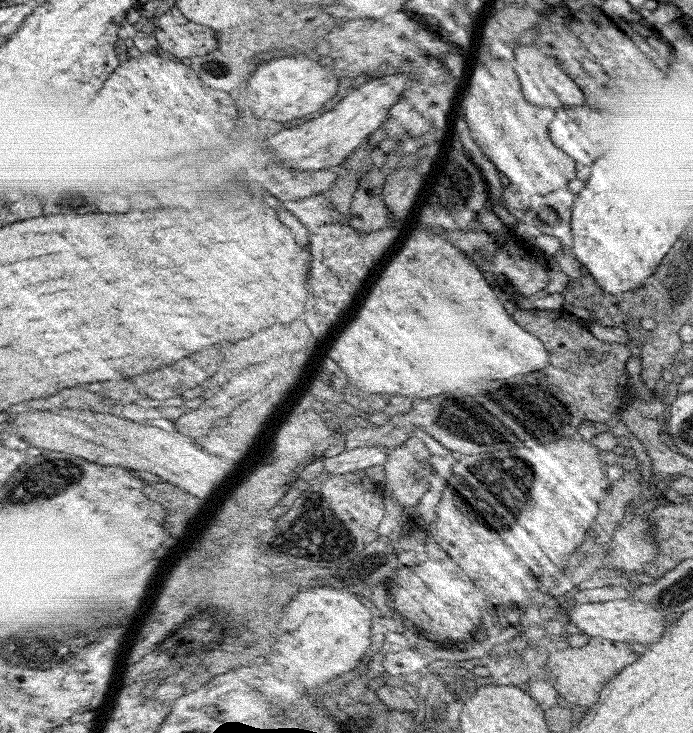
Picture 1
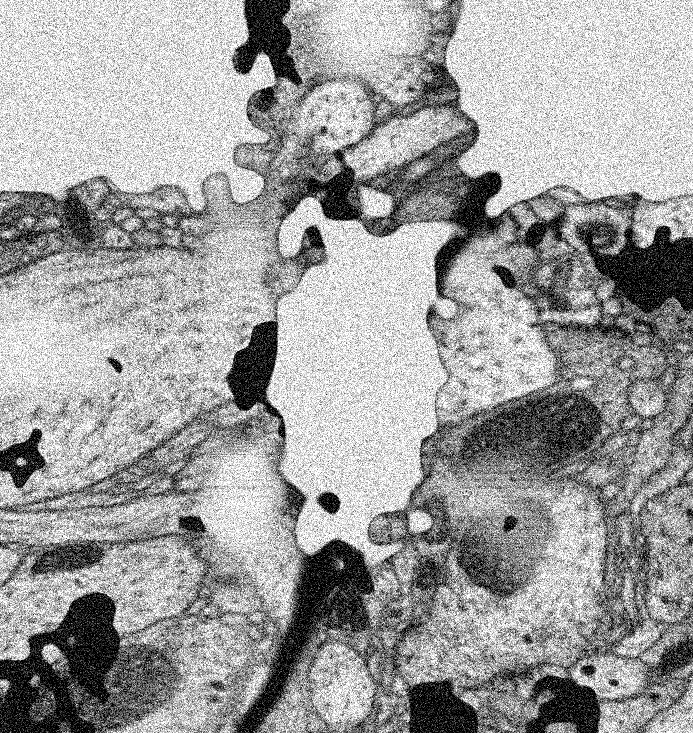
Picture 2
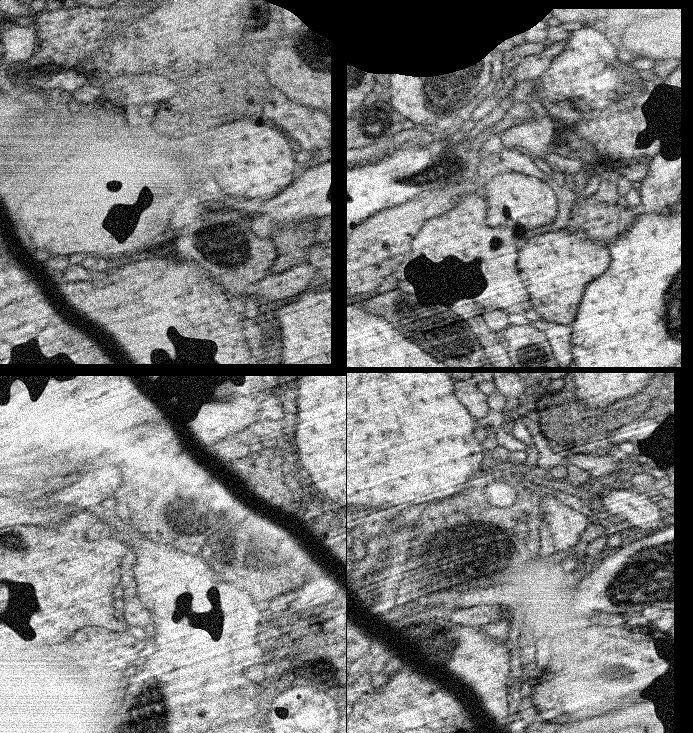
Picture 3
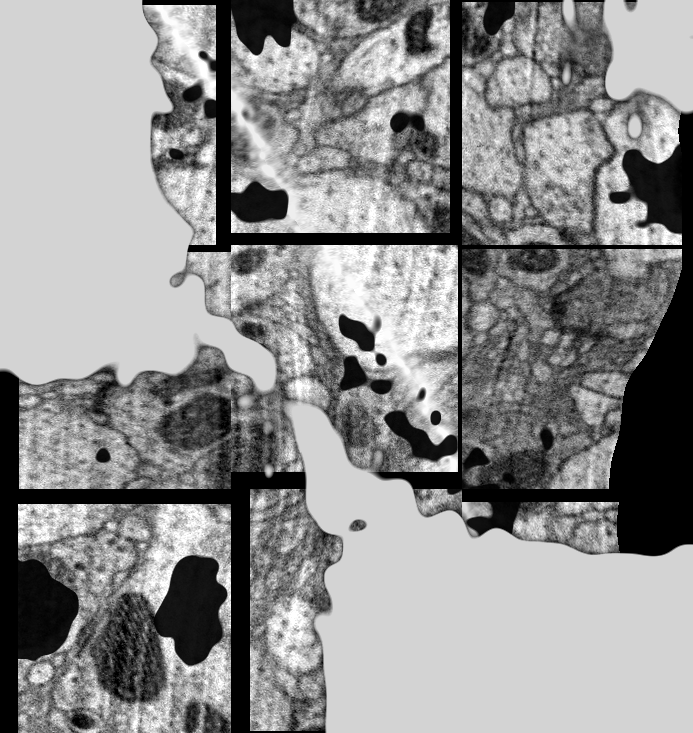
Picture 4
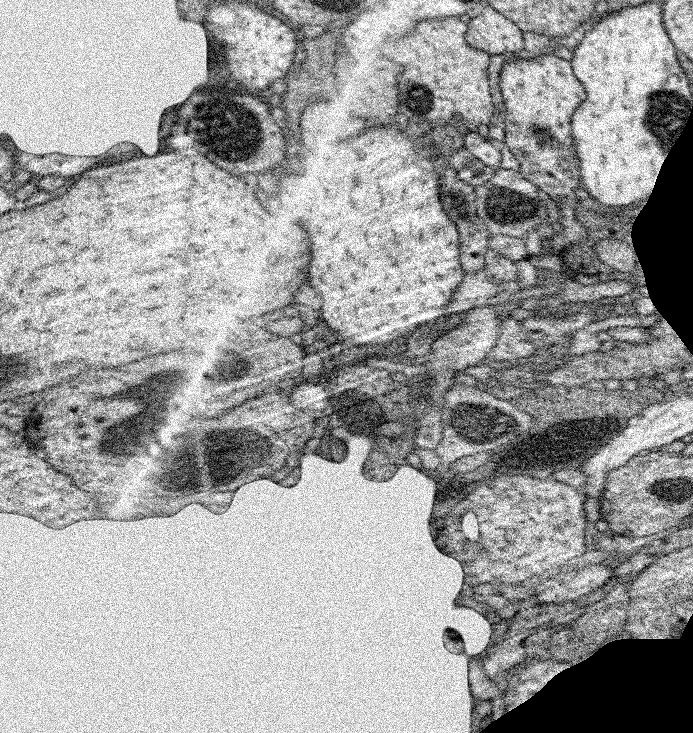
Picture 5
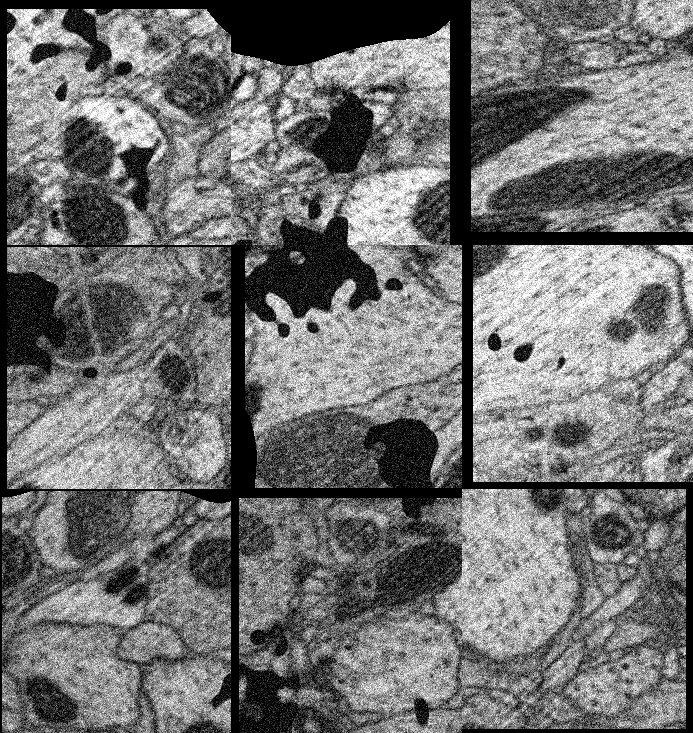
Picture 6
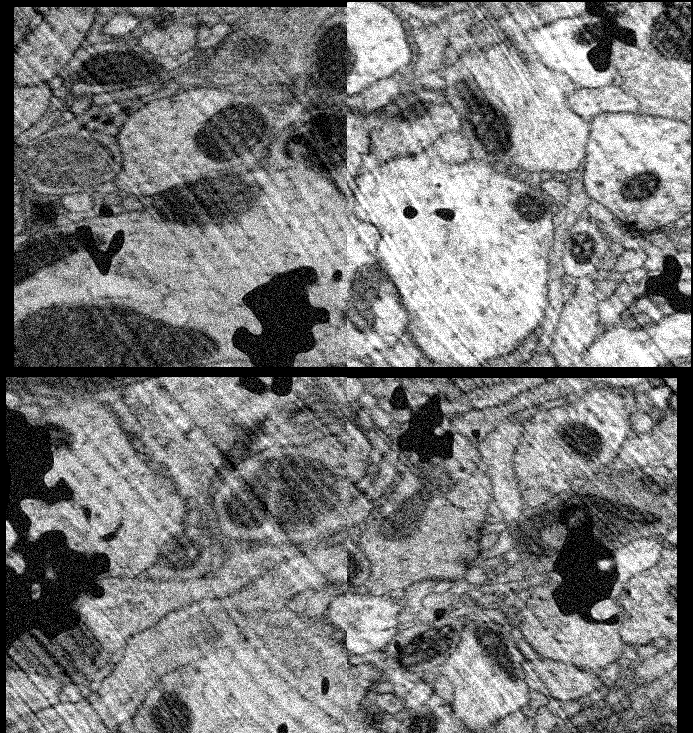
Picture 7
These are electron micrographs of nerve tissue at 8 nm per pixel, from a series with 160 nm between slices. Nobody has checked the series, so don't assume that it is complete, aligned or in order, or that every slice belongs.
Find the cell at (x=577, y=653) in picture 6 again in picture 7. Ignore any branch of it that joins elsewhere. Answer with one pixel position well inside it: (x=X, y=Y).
(x=498, y=453)

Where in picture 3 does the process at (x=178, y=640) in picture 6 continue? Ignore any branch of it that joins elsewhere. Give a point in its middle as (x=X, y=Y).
(x=526, y=203)

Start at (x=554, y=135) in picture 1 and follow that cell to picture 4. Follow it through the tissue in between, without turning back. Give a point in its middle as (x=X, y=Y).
(x=561, y=157)

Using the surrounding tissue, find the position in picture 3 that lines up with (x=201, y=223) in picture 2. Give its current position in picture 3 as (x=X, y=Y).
(x=118, y=262)

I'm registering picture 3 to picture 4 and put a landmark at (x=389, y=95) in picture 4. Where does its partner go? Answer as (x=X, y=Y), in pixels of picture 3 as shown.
(x=381, y=218)

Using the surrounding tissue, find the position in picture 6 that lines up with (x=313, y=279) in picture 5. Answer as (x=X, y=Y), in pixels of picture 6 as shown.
(x=681, y=333)

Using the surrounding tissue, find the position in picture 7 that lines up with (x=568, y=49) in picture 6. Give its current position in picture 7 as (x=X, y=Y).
(x=62, y=200)

